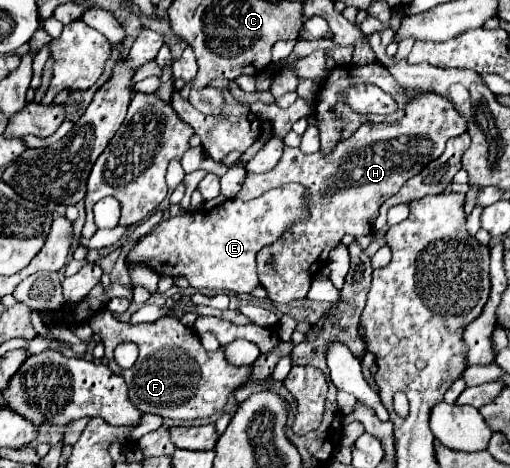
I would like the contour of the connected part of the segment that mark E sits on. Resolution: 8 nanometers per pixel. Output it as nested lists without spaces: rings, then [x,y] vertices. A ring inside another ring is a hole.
[[[288,183],[250,201],[228,199],[210,211],[182,213],[164,219],[152,229],[152,233],[136,243],[126,257],[126,263],[142,263],[166,277],[184,275],[194,289],[228,289],[248,295],[260,285],[256,253],[262,247],[272,245],[292,223],[308,217],[308,211],[304,209],[304,193],[306,189],[302,185]]]

